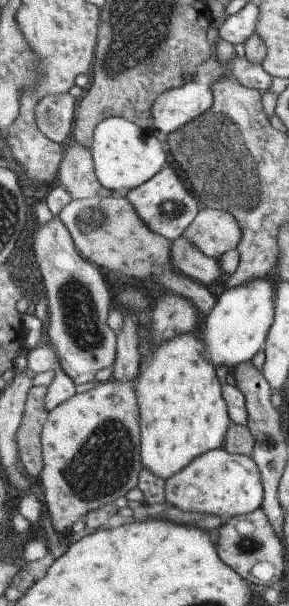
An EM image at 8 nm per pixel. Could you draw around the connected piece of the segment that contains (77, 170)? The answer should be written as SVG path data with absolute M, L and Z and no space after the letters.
M78 141L67 147L58 174L63 185L75 199L88 199L101 195L108 197L115 192L104 187L97 178L92 152Z

